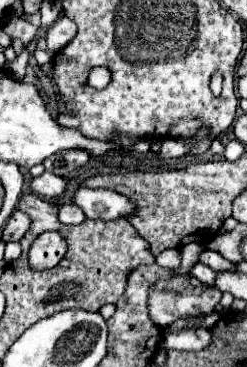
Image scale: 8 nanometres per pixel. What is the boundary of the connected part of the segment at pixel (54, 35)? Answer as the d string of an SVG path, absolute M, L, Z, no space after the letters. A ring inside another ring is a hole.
M66 16L59 17L57 21L46 31L47 49L57 53L60 51L77 33L77 26Z

